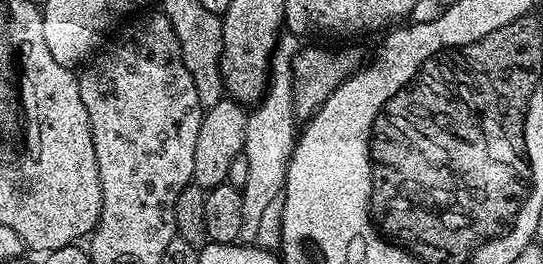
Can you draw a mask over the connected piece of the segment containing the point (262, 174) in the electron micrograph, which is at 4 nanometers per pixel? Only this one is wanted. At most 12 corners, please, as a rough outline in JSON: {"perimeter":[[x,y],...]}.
{"perimeter":[[282,34],[269,89],[249,111],[240,242],[253,245],[282,198],[297,144],[293,59]]}

